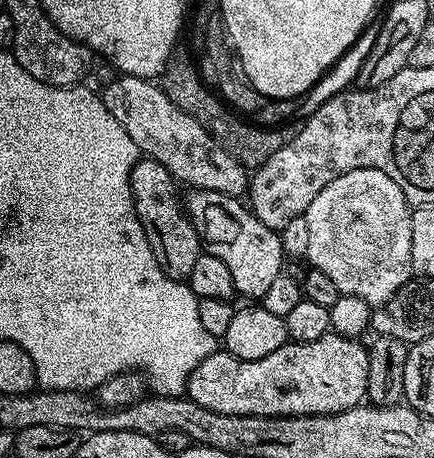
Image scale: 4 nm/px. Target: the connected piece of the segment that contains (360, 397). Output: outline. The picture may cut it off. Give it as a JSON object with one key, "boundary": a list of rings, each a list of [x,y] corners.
{"boundary":[[[326,332],[313,342],[282,344],[265,358],[242,360],[232,352],[217,350],[193,370],[187,379],[187,399],[213,410],[217,414],[241,414],[242,416],[328,416],[344,412],[364,403],[369,382],[369,351],[359,345],[358,339],[340,336],[338,332]]]}

